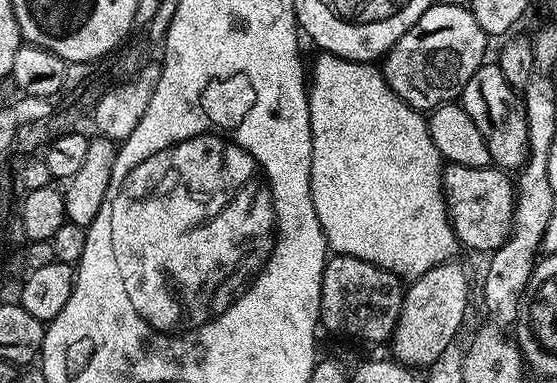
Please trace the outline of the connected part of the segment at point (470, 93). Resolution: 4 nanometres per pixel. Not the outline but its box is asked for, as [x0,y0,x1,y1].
[461,64,527,169]

